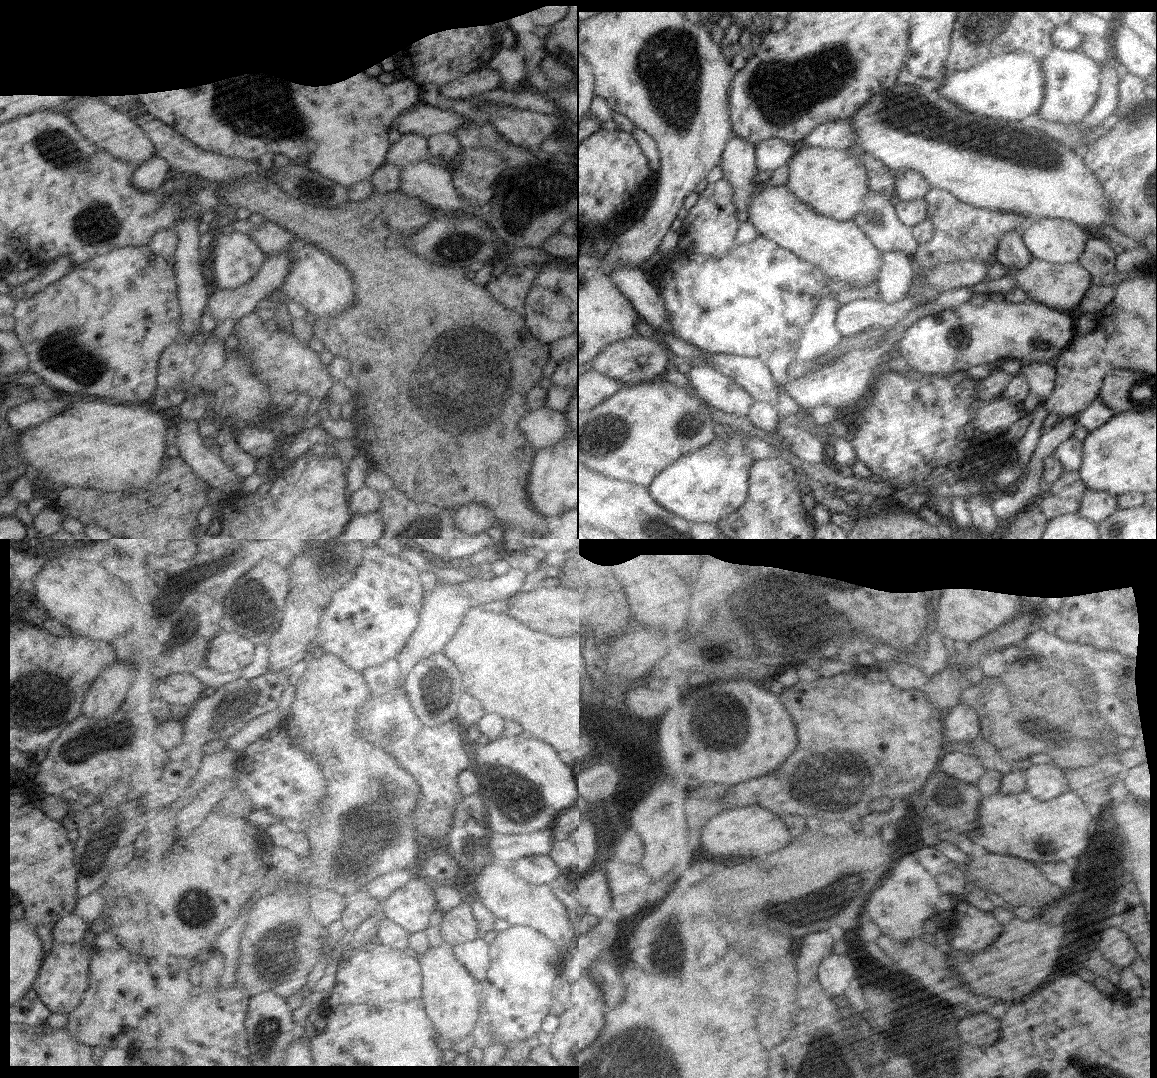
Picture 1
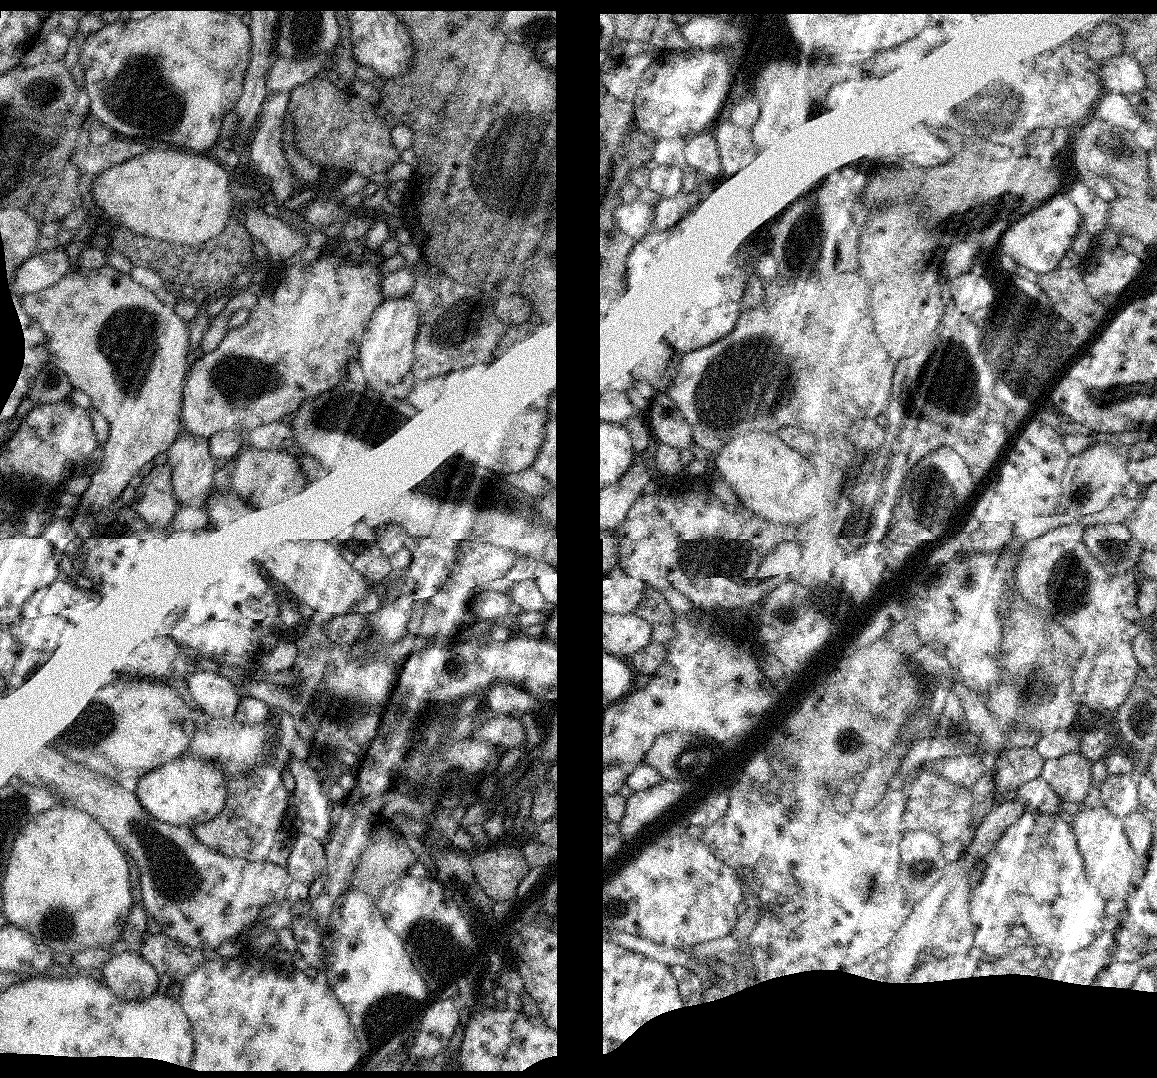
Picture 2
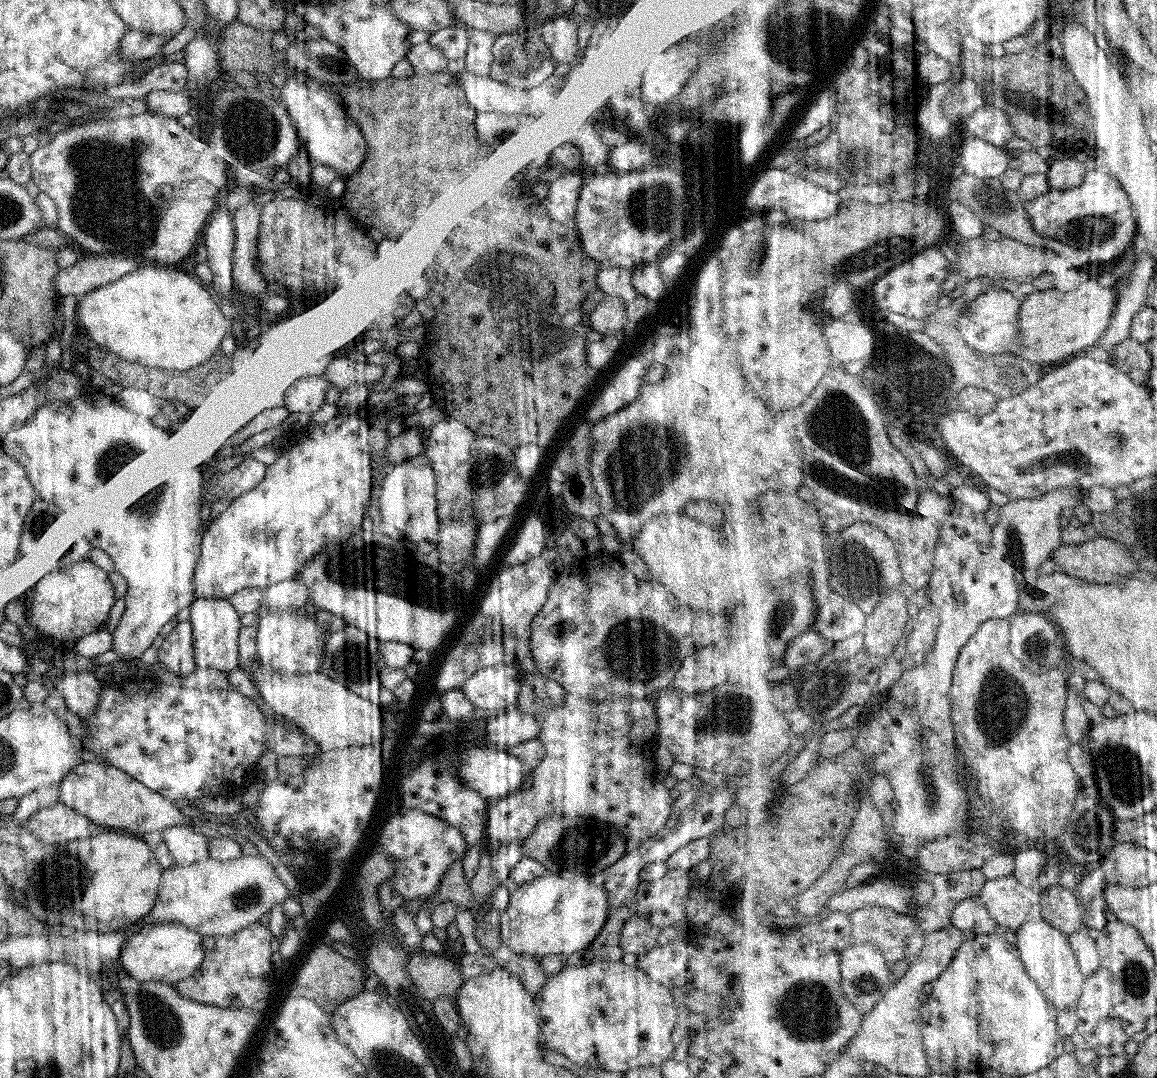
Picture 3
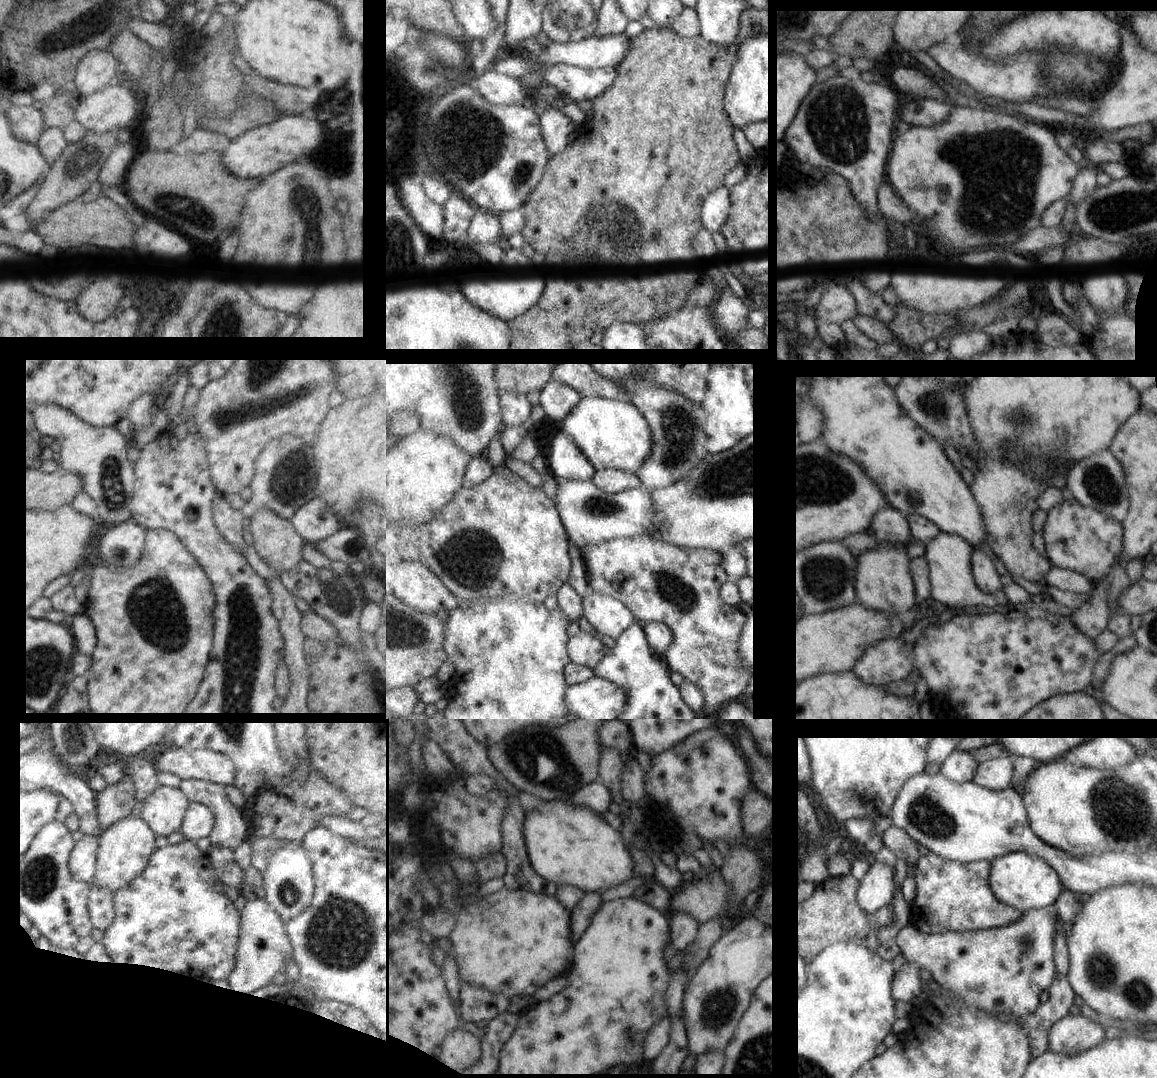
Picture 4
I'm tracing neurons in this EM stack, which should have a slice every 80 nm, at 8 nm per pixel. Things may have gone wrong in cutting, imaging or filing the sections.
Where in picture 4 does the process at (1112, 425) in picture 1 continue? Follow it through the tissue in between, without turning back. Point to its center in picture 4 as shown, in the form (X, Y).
(571, 845)

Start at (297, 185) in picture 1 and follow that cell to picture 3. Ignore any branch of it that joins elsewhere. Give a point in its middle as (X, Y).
(320, 60)

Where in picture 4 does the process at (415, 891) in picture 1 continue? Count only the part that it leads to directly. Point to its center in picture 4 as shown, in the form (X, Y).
(162, 811)

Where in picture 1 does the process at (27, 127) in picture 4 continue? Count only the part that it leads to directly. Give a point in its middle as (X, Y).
(1048, 782)

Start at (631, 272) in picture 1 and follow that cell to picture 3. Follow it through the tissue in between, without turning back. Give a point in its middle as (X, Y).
(80, 691)

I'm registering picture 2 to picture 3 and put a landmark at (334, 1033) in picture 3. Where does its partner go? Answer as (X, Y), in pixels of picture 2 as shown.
(384, 914)

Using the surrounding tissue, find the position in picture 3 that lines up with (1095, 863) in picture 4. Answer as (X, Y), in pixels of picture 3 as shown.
(84, 940)

